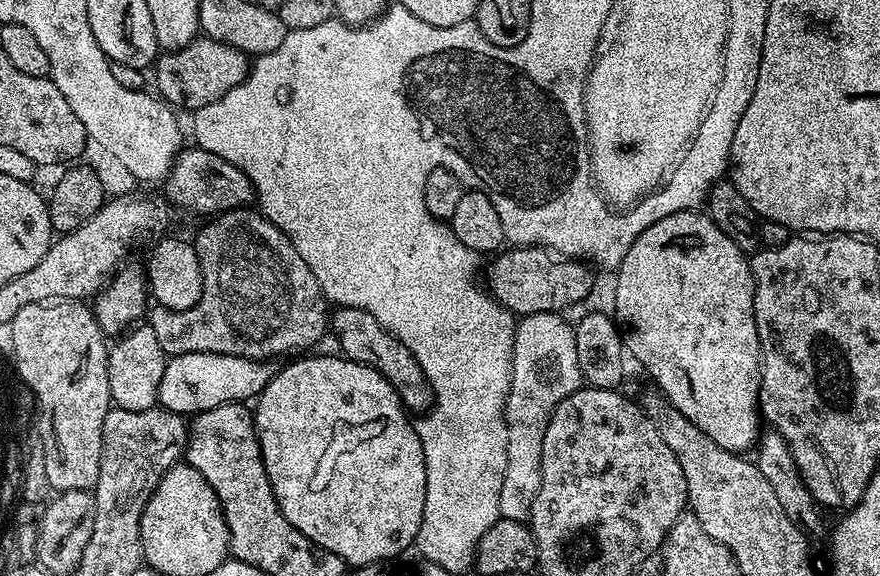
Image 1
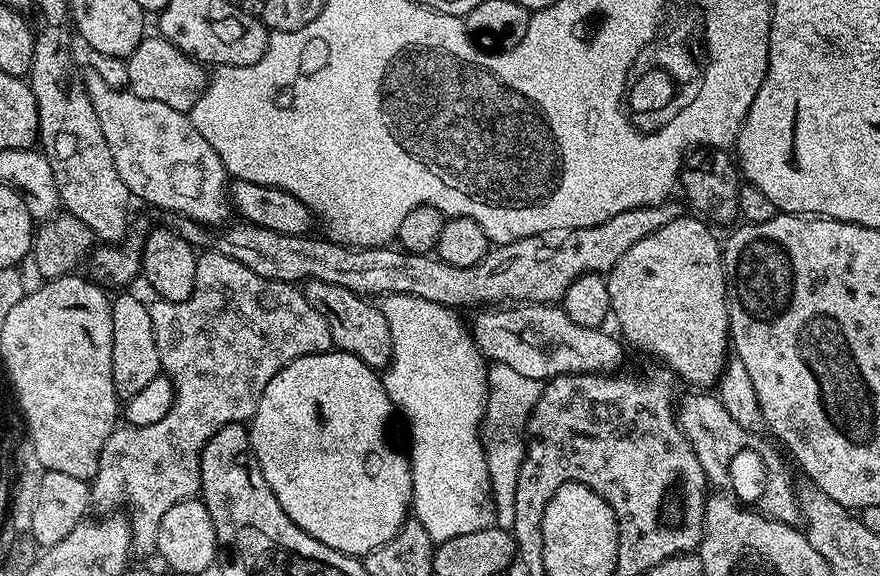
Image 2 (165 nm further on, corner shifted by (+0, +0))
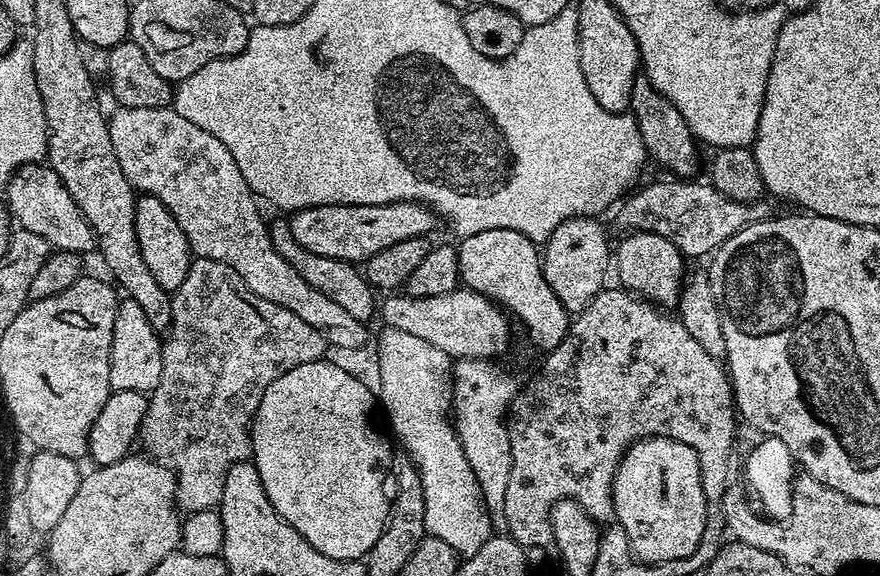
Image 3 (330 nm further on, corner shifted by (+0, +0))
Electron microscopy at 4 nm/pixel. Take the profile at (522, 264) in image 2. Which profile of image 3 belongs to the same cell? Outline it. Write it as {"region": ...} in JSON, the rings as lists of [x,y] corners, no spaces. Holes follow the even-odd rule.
{"region":[[[696,178],[667,179],[656,180],[645,188],[637,187],[619,205],[621,208],[616,216],[616,224],[621,228],[621,233],[653,232],[674,242],[674,246],[678,246],[678,250],[684,253],[685,257],[707,257],[746,226],[769,219],[767,203],[734,202],[734,198],[726,198],[726,194],[713,188],[711,183],[699,184],[699,179]]]}

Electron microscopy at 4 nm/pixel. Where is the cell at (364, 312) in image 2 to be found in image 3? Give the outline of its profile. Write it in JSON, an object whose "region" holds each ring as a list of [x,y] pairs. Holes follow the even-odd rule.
{"region":[[[287,219],[271,221],[270,231],[274,250],[278,250],[278,254],[282,254],[282,258],[286,258],[286,262],[290,262],[290,266],[294,266],[294,270],[298,270],[298,274],[302,274],[302,278],[306,278],[306,282],[310,282],[314,290],[322,290],[326,298],[338,302],[338,306],[342,306],[342,310],[348,311],[353,318],[368,322],[371,321],[371,316],[377,315],[377,293],[368,283],[367,275],[357,265],[348,264],[338,258],[322,258],[322,254],[310,254],[310,250],[294,242],[294,234],[290,230]]]}

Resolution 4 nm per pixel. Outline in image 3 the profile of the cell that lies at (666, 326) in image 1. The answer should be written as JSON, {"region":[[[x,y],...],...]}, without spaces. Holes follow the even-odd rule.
{"region":[[[634,232],[623,237],[624,241],[614,248],[614,272],[620,275],[619,283],[635,295],[664,310],[677,307],[681,291],[686,283],[684,253],[666,238],[653,232]]]}

